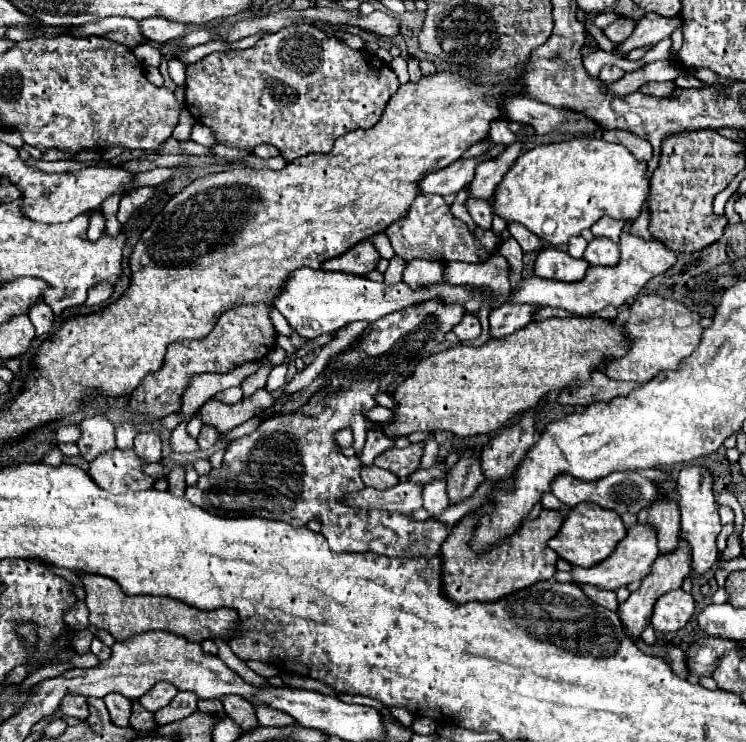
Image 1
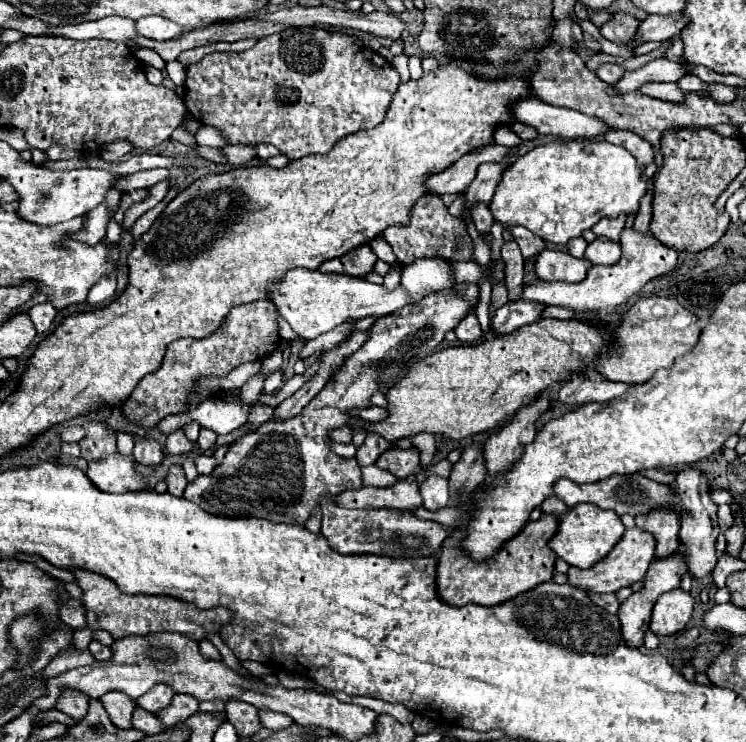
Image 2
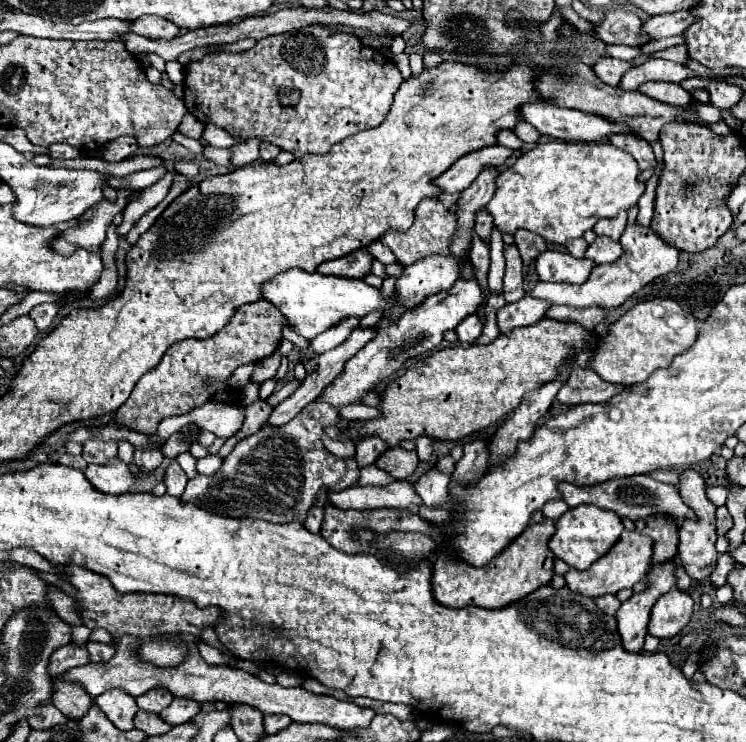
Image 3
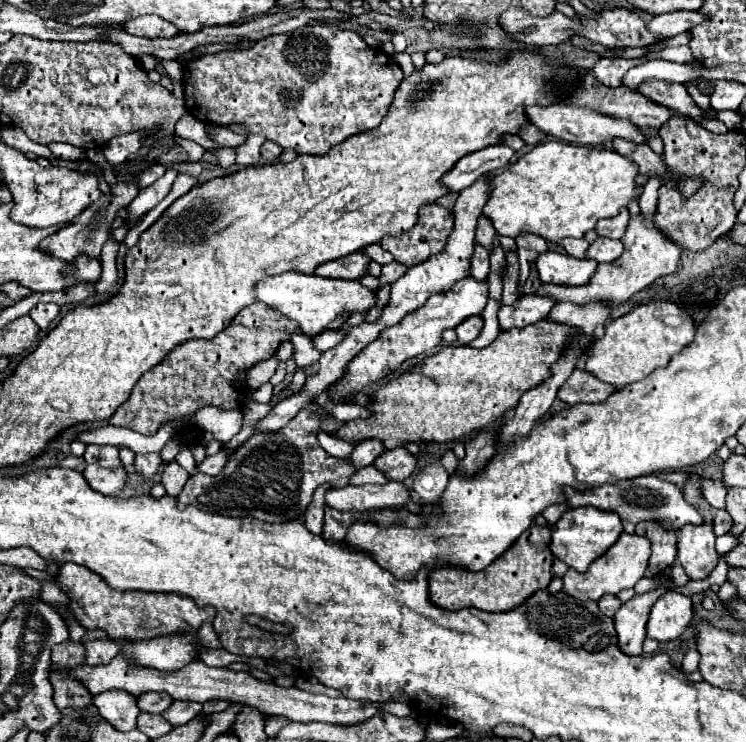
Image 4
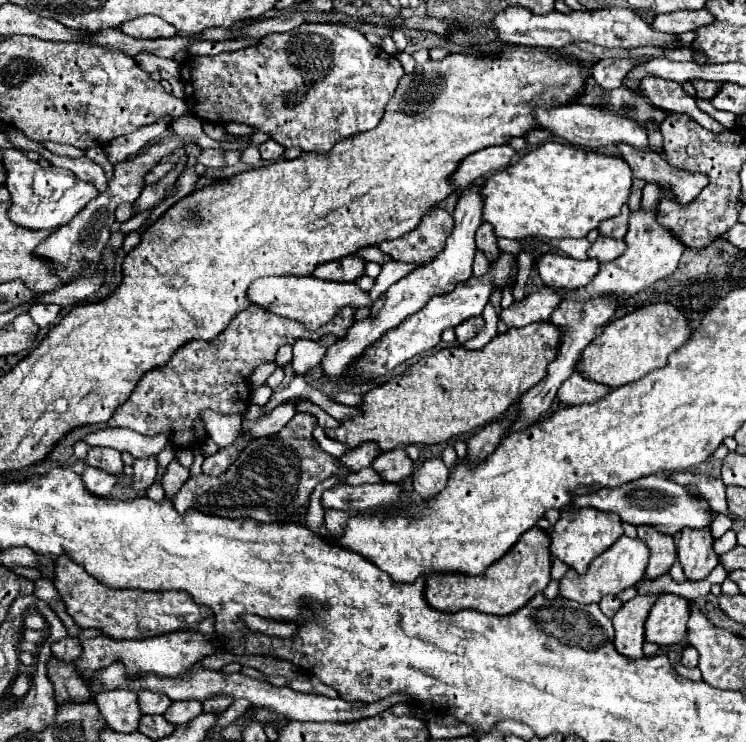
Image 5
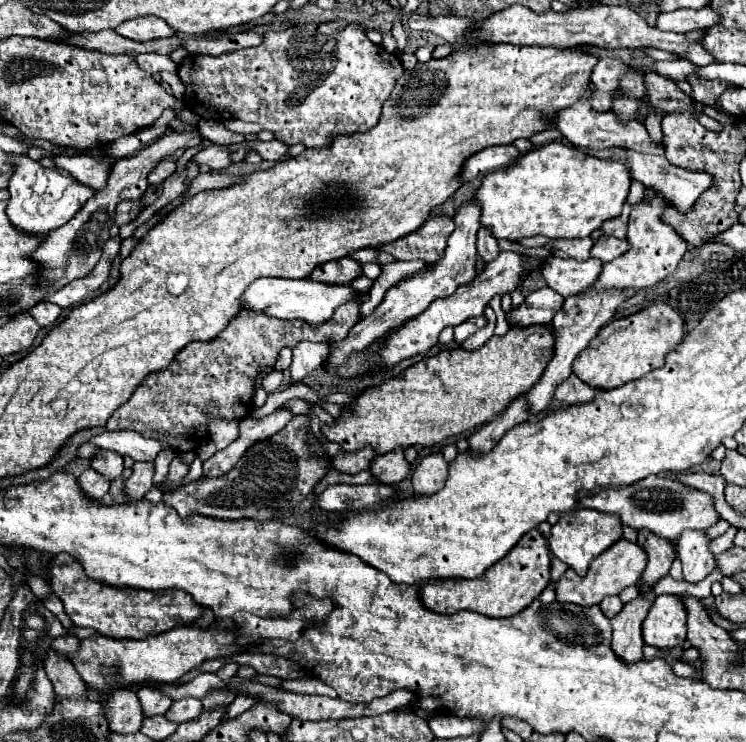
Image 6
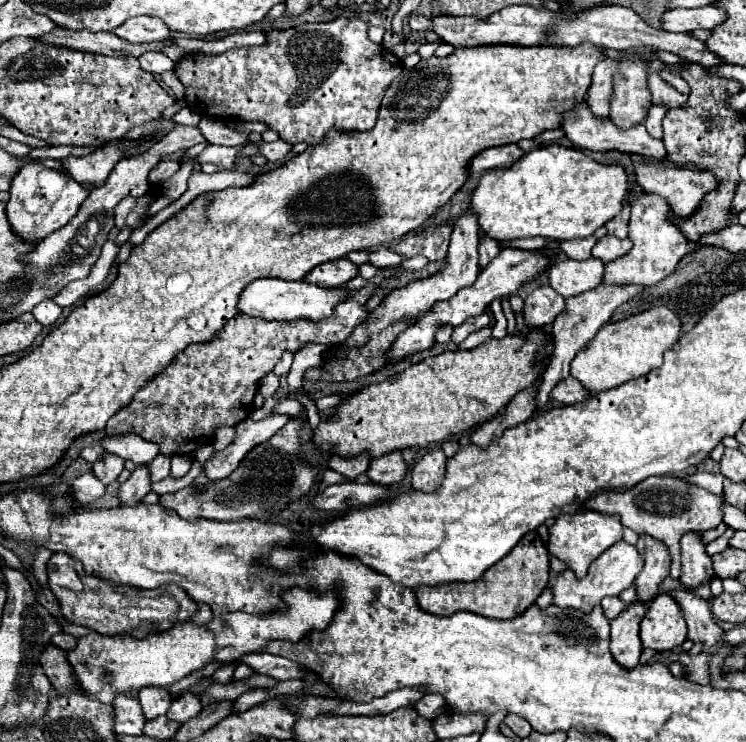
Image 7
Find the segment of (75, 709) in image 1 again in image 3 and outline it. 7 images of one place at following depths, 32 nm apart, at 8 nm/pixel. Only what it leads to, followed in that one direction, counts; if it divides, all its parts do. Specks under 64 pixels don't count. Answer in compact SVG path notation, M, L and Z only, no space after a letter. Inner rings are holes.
M52 678L52 682L54 682L52 702L62 714L78 720L90 710L92 696L84 688L80 688L78 684L62 682L60 678Z

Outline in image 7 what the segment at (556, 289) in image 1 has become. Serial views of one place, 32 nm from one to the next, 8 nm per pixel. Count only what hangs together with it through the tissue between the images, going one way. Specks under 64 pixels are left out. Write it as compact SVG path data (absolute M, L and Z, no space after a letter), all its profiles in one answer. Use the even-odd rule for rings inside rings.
M640 194L630 198L632 218L630 218L630 240L634 242L632 250L622 258L606 264L604 284L640 284L652 286L664 280L668 274L674 272L682 256L690 250L688 238L680 232L680 228L670 220L670 202L656 194Z

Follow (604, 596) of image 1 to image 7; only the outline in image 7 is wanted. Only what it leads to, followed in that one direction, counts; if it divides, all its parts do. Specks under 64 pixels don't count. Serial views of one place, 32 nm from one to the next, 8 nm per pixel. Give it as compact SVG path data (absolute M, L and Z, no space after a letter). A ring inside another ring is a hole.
M610 596L610 598L602 600L602 610L604 610L604 616L606 616L608 620L612 620L612 618L616 618L622 610L626 610L626 604L624 604L618 596Z

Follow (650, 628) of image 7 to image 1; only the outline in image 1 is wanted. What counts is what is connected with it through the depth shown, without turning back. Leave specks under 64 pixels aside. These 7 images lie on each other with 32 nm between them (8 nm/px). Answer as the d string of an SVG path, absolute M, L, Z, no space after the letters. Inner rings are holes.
M682 588L662 594L654 604L652 628L658 632L676 632L686 626L694 614L694 598Z

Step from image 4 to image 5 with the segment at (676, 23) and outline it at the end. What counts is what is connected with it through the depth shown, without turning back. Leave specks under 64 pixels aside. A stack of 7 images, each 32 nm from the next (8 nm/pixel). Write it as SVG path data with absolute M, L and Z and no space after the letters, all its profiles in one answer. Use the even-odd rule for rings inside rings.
M702 8L702 10L678 10L670 14L658 14L656 20L652 22L654 30L660 32L670 32L670 34L682 34L688 30L696 30L700 26L712 24L714 16Z

